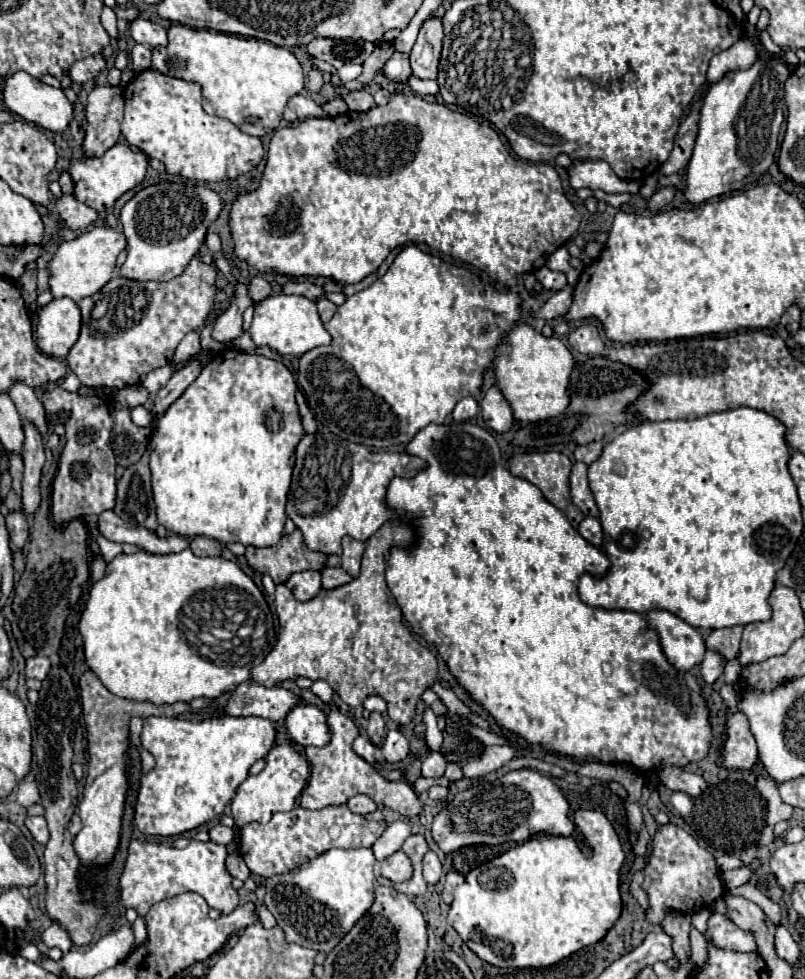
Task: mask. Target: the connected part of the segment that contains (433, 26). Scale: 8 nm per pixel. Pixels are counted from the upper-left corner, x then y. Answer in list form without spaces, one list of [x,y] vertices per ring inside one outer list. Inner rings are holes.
[[[439,17],[427,19],[411,49],[411,69],[417,79],[437,79],[437,65],[441,53],[443,25]]]

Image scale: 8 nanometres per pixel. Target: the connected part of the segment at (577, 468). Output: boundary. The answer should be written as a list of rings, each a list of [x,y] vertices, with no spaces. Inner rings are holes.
[[[575,463],[573,471],[571,471],[571,499],[573,503],[589,517],[599,517],[599,509],[595,505],[593,493],[589,489],[589,481],[587,481],[587,465],[585,463]]]

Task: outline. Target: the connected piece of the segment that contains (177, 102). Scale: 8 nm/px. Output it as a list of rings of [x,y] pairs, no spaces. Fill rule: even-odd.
[[[145,69],[125,87],[123,97],[123,137],[131,147],[159,159],[171,175],[191,181],[225,181],[255,169],[263,161],[265,149],[261,139],[235,129],[227,119],[203,111],[199,83]]]

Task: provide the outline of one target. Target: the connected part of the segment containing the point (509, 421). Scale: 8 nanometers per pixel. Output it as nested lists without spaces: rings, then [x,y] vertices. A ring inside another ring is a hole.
[[[491,387],[485,393],[485,399],[481,401],[481,411],[487,427],[495,433],[507,433],[513,425],[513,415],[511,407],[505,401],[505,397],[499,393],[497,387]]]

